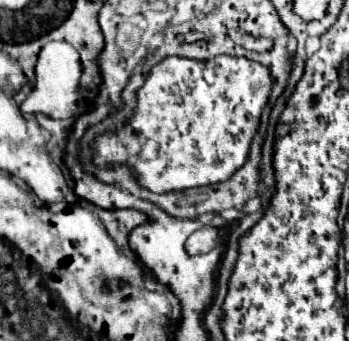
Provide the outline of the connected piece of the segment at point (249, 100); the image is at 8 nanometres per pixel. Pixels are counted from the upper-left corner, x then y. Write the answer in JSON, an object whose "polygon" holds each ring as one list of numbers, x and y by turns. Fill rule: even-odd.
{"polygon":[[219,55,211,61,167,57,151,69,145,85,137,91,137,109,133,119,123,125,119,133,101,135,95,139,95,163,101,167,129,165,135,171,139,183,153,193,183,191,227,181,239,167,245,165,249,157,251,141,259,129,259,119,263,107,269,101,271,87,271,71,265,65,249,61,245,57],[149,139,159,143,159,157,153,161,143,161,139,157,139,151]]}

